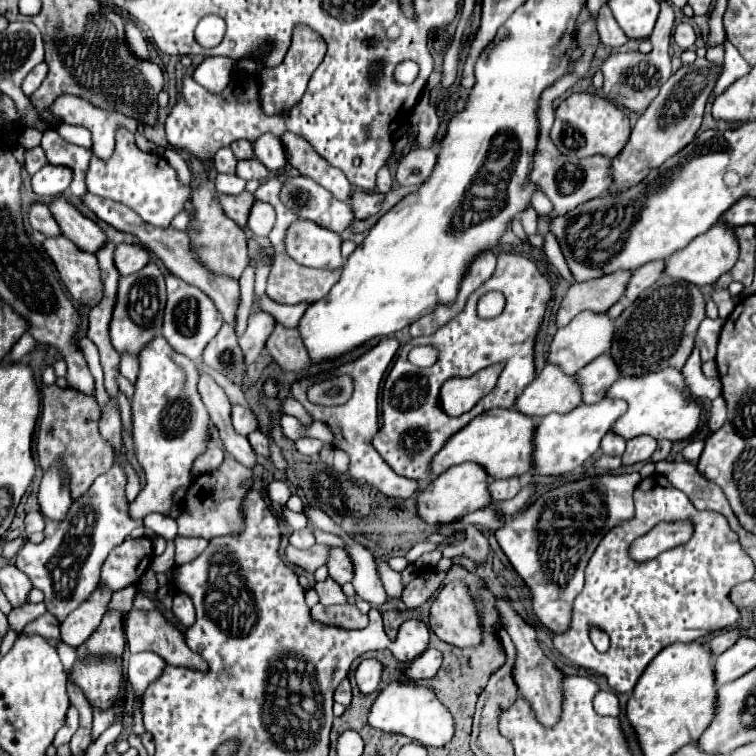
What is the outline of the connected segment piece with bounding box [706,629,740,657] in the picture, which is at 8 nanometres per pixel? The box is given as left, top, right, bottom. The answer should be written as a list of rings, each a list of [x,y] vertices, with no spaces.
[[[724,629],[724,631],[720,631],[718,635],[714,635],[706,645],[708,645],[708,649],[710,649],[712,657],[718,657],[718,655],[720,655],[720,653],[724,653],[726,649],[730,649],[730,647],[738,641],[738,637],[740,637],[740,631]]]

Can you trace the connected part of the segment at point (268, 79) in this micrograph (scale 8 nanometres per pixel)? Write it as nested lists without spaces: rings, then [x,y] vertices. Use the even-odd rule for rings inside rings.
[[[296,25],[294,33],[292,33],[292,45],[290,45],[284,61],[278,67],[262,69],[259,94],[261,109],[265,115],[288,113],[288,109],[292,109],[300,101],[300,97],[306,91],[310,75],[324,59],[324,53],[326,53],[326,45],[324,45],[324,39],[320,37],[320,33],[312,31],[308,25]]]

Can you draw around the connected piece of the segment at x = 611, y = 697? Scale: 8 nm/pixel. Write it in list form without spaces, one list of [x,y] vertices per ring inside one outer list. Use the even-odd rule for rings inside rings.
[[[598,691],[594,695],[594,709],[600,715],[610,715],[610,717],[618,717],[620,707],[618,707],[618,697],[612,691]]]

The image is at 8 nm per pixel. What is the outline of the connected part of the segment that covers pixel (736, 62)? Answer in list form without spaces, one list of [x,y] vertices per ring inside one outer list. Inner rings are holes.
[[[724,41],[724,71],[716,83],[714,95],[720,95],[728,85],[732,85],[732,81],[748,75],[748,71],[750,67],[742,59],[742,55],[736,51],[736,47],[730,41]]]

